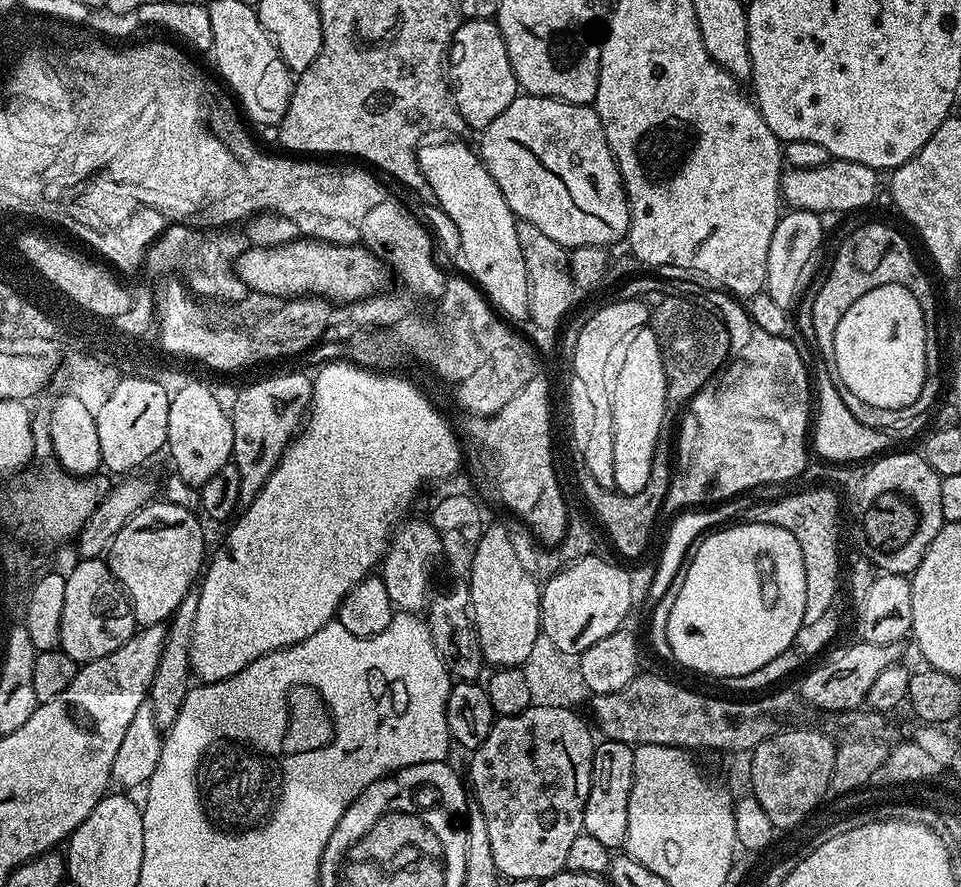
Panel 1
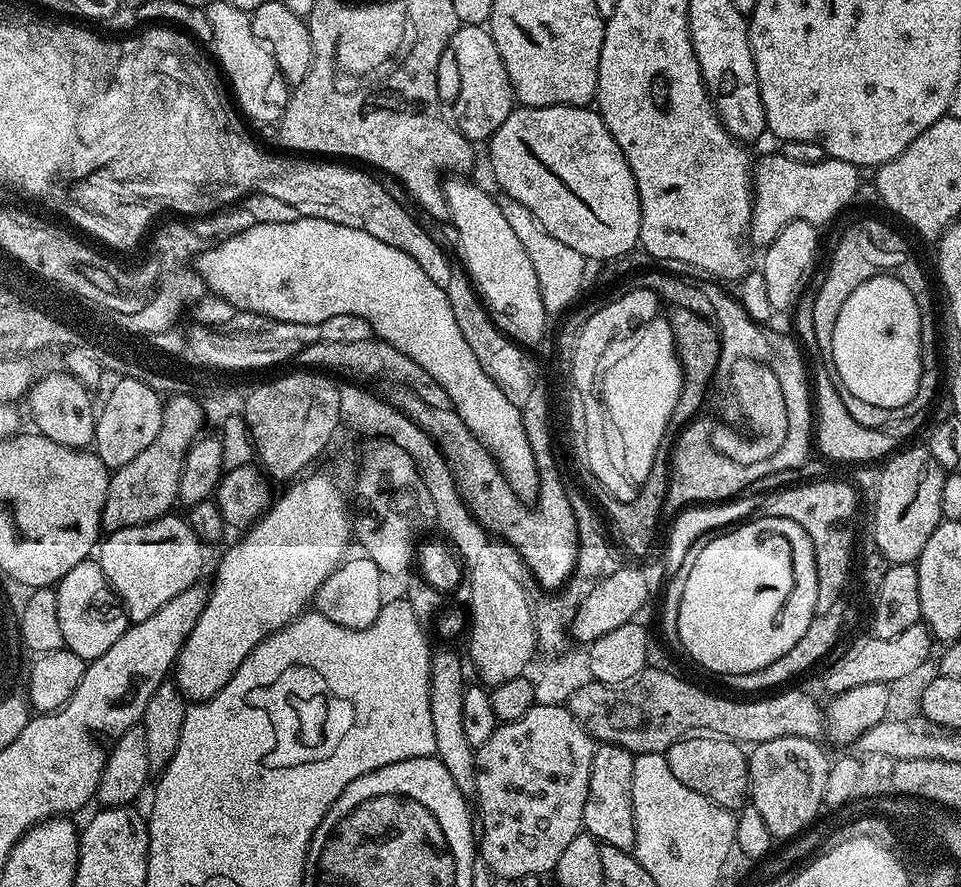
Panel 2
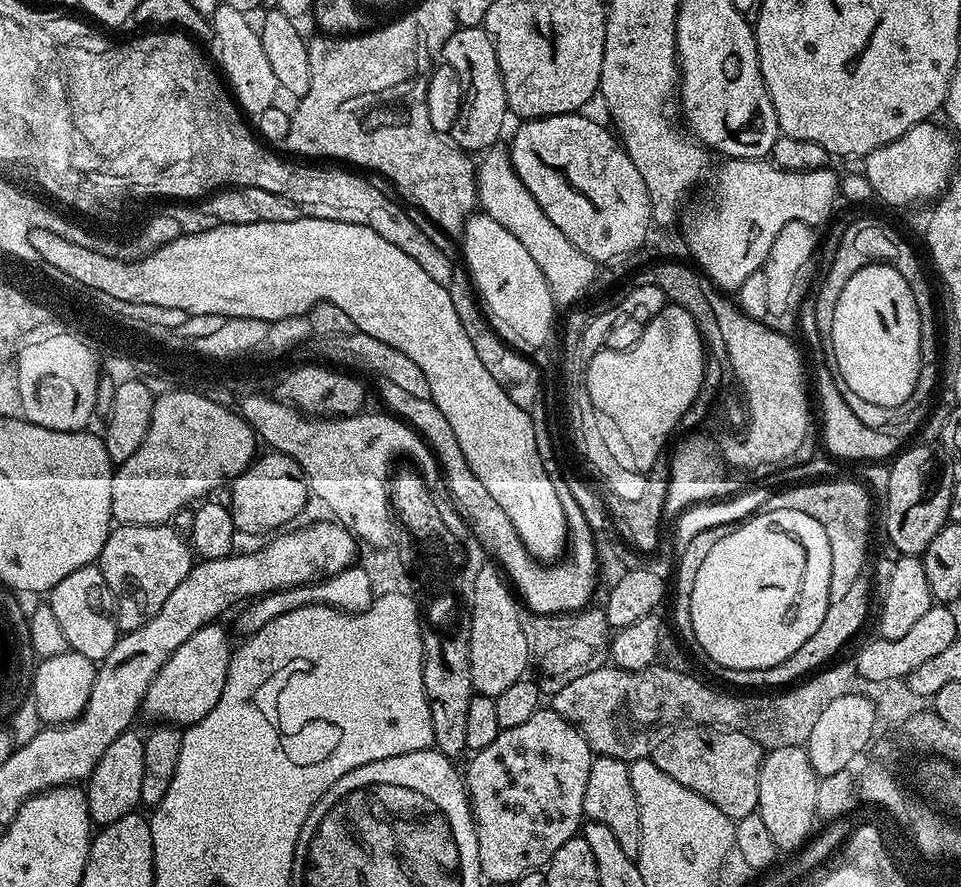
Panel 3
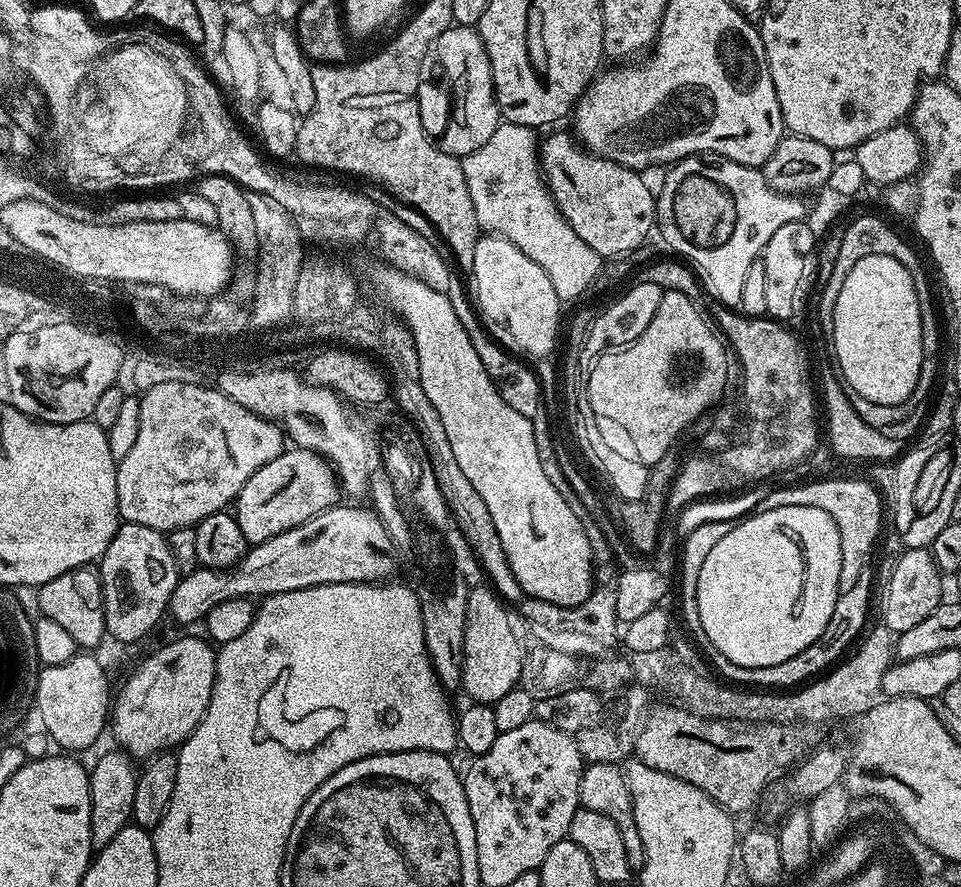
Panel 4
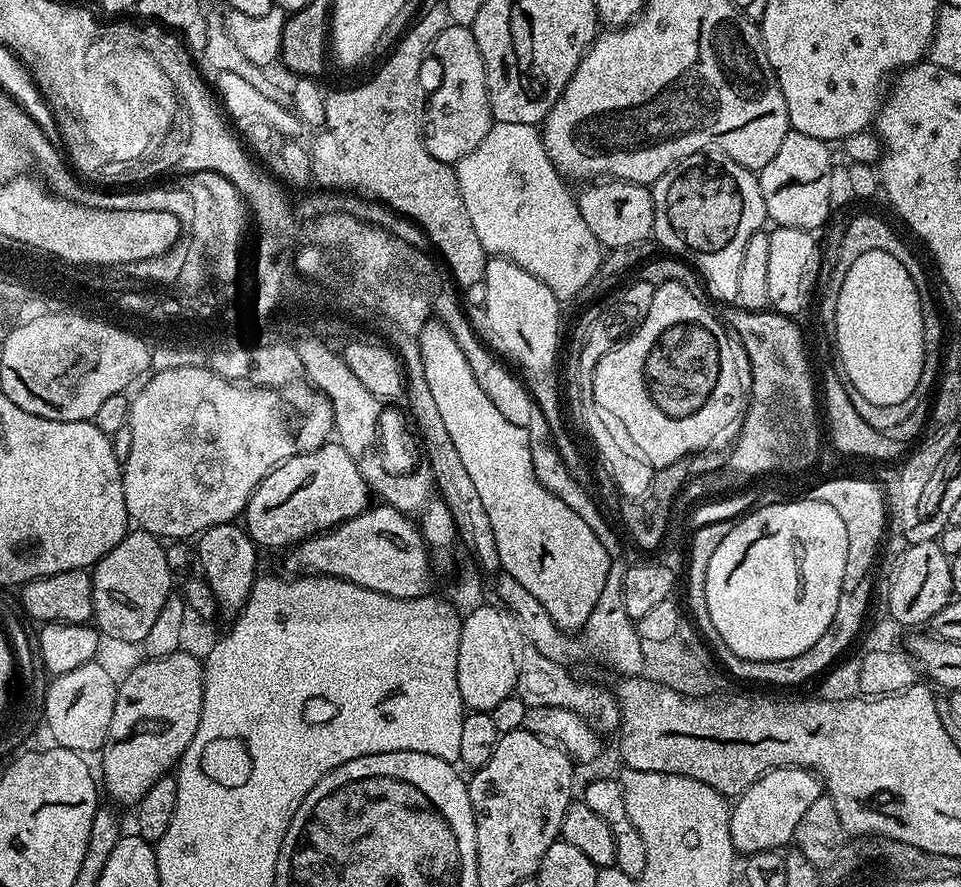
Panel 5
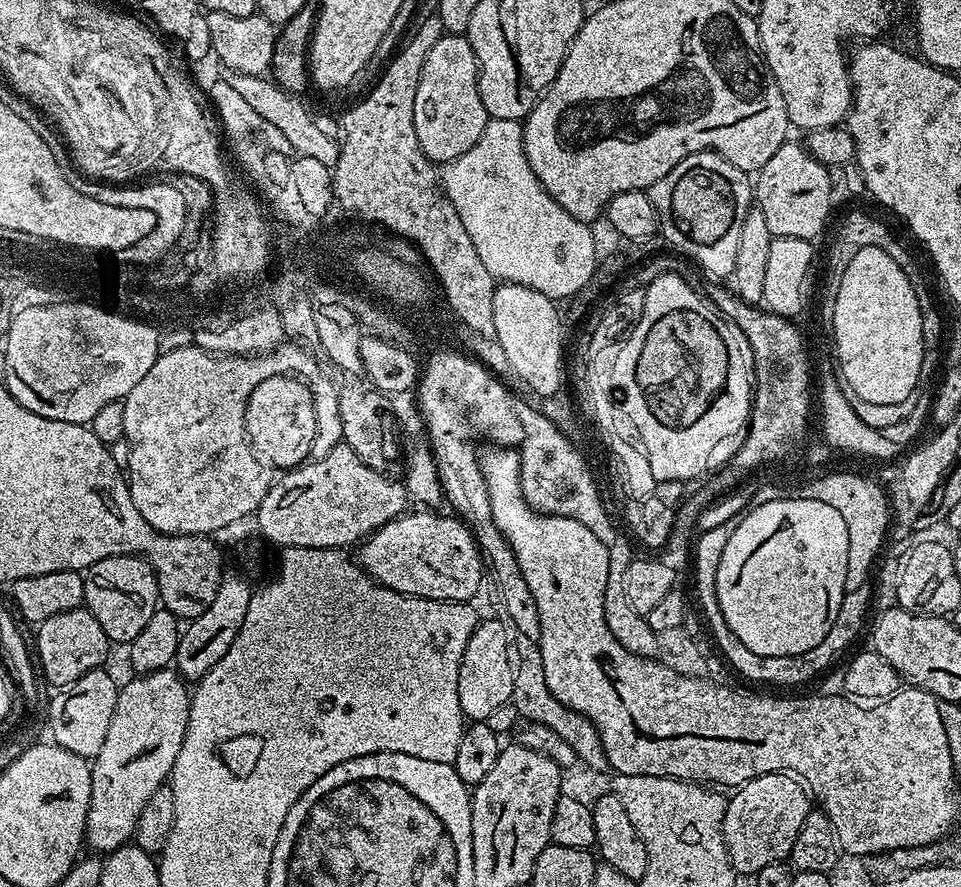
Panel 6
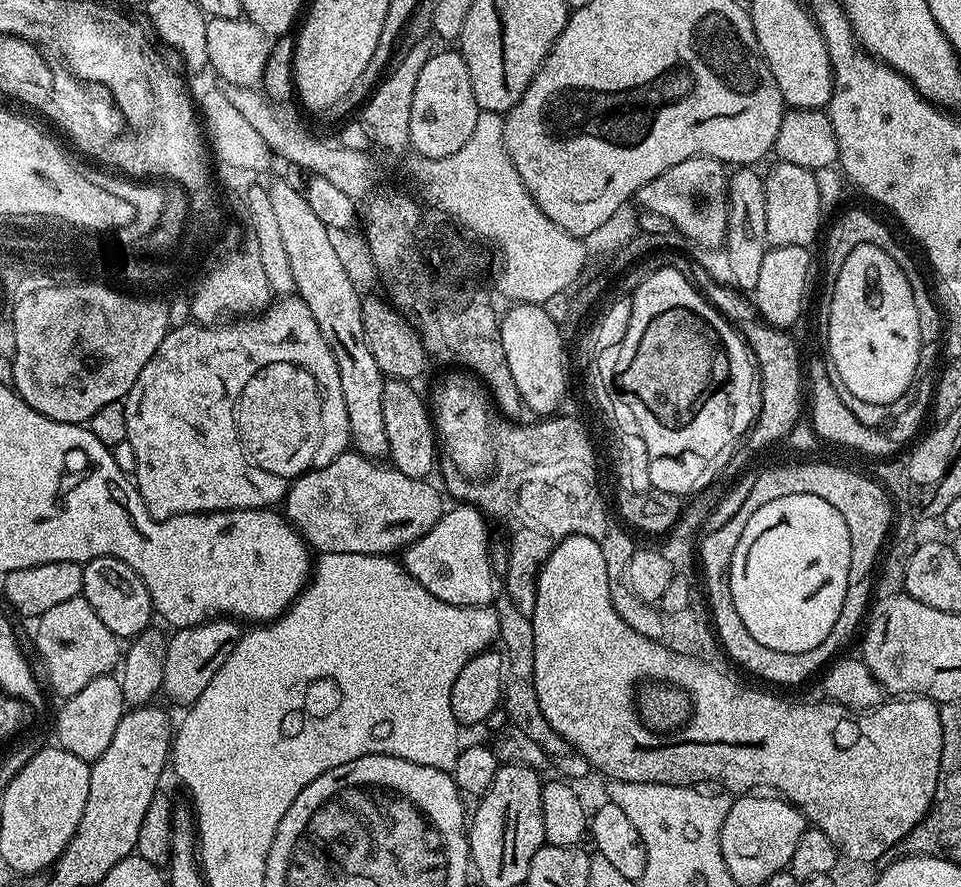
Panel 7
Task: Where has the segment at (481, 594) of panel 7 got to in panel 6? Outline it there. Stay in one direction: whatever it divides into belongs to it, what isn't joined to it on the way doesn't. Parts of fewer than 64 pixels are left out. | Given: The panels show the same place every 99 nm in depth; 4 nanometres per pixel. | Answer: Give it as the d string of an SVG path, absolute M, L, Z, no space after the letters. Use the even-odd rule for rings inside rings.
M436 510L412 511L372 532L359 545L360 567L377 584L384 584L390 590L407 596L427 600L471 601L484 576L486 580L486 564L473 532L455 515L439 516L441 513Z

